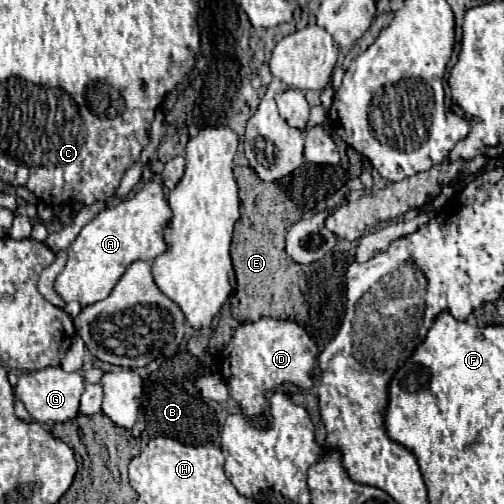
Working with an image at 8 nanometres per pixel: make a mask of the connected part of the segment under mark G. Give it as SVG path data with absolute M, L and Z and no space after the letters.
M44 368L36 372L28 372L18 378L18 384L14 386L16 398L26 406L28 414L40 422L40 424L56 424L72 420L78 414L80 394L84 388L84 378L80 372L64 372L62 368Z

